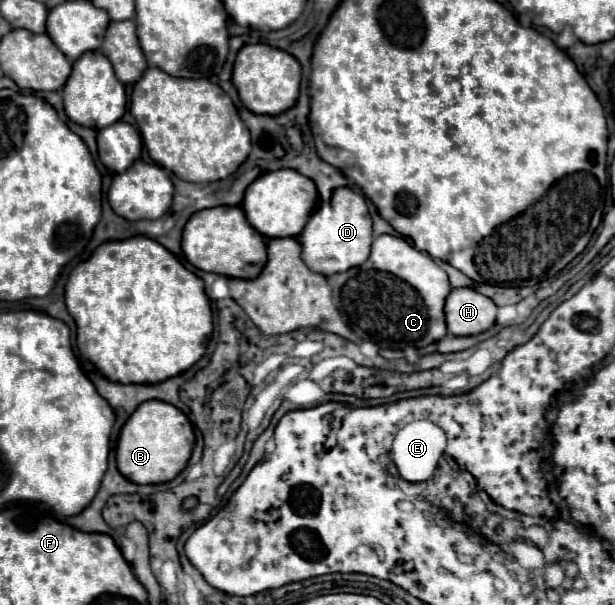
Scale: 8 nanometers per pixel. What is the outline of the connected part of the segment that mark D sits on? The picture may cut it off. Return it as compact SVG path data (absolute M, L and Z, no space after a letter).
M336 188L332 200L323 202L312 213L312 218L304 226L298 240L302 244L302 260L308 264L310 270L324 276L346 272L348 268L364 264L372 244L372 218L366 200L352 188Z

